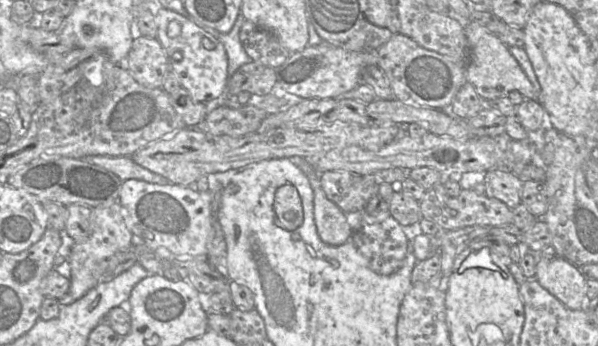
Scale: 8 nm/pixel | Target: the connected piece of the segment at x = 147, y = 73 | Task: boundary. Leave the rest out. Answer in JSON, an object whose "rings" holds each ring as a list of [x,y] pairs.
{"rings":[[[138,36],[122,65],[136,81],[148,88],[160,88],[169,70],[166,51],[156,38]]]}

